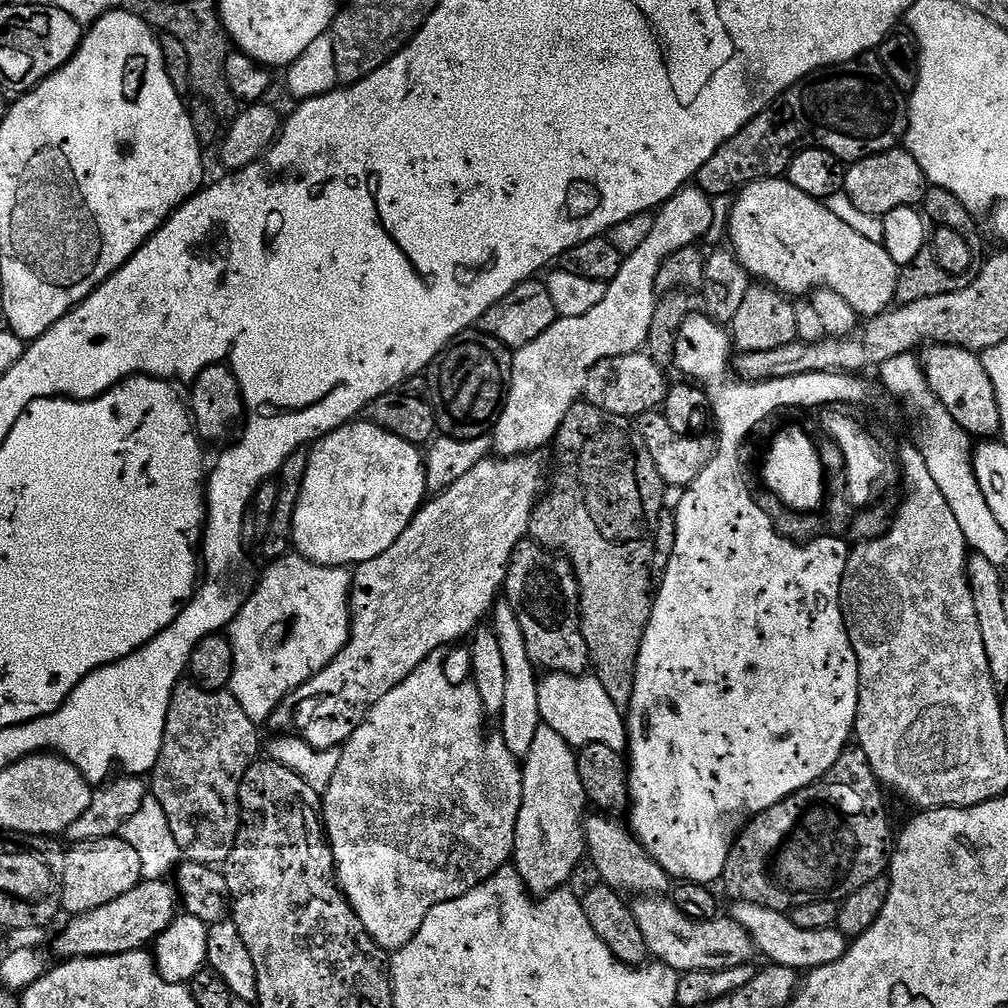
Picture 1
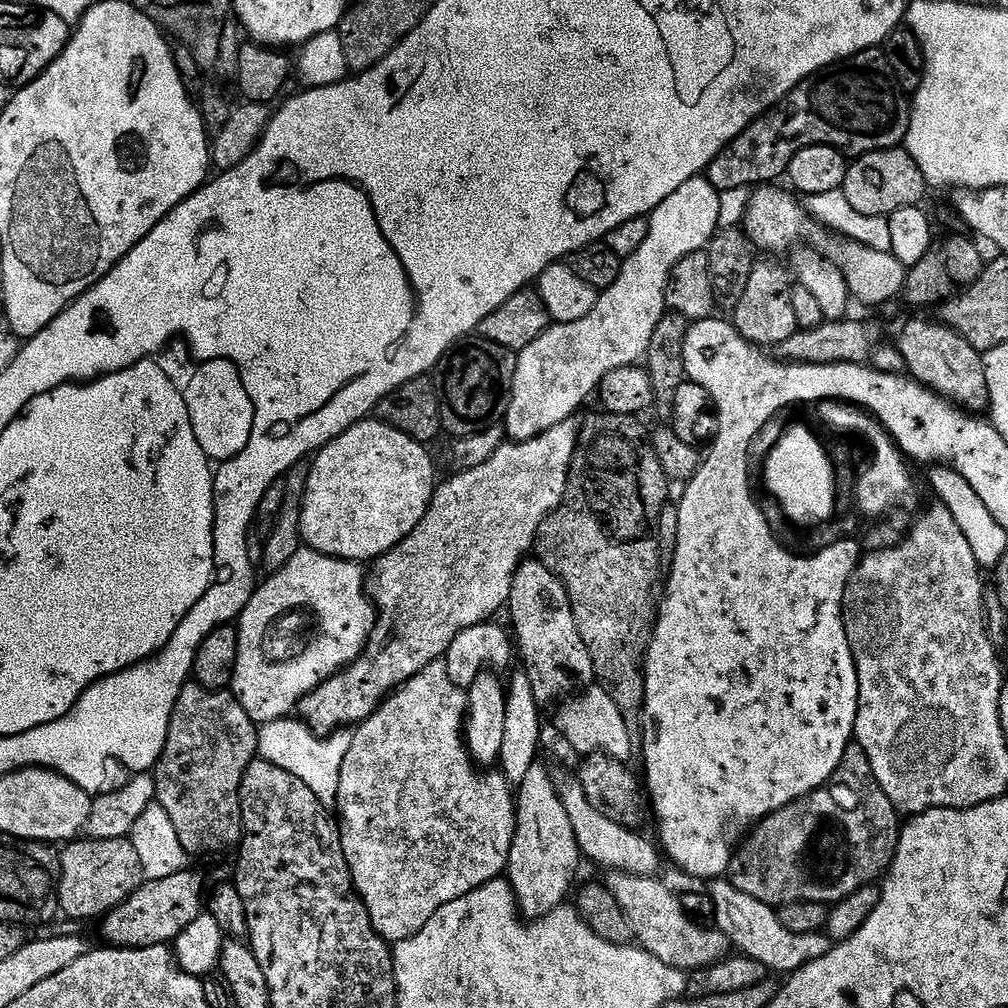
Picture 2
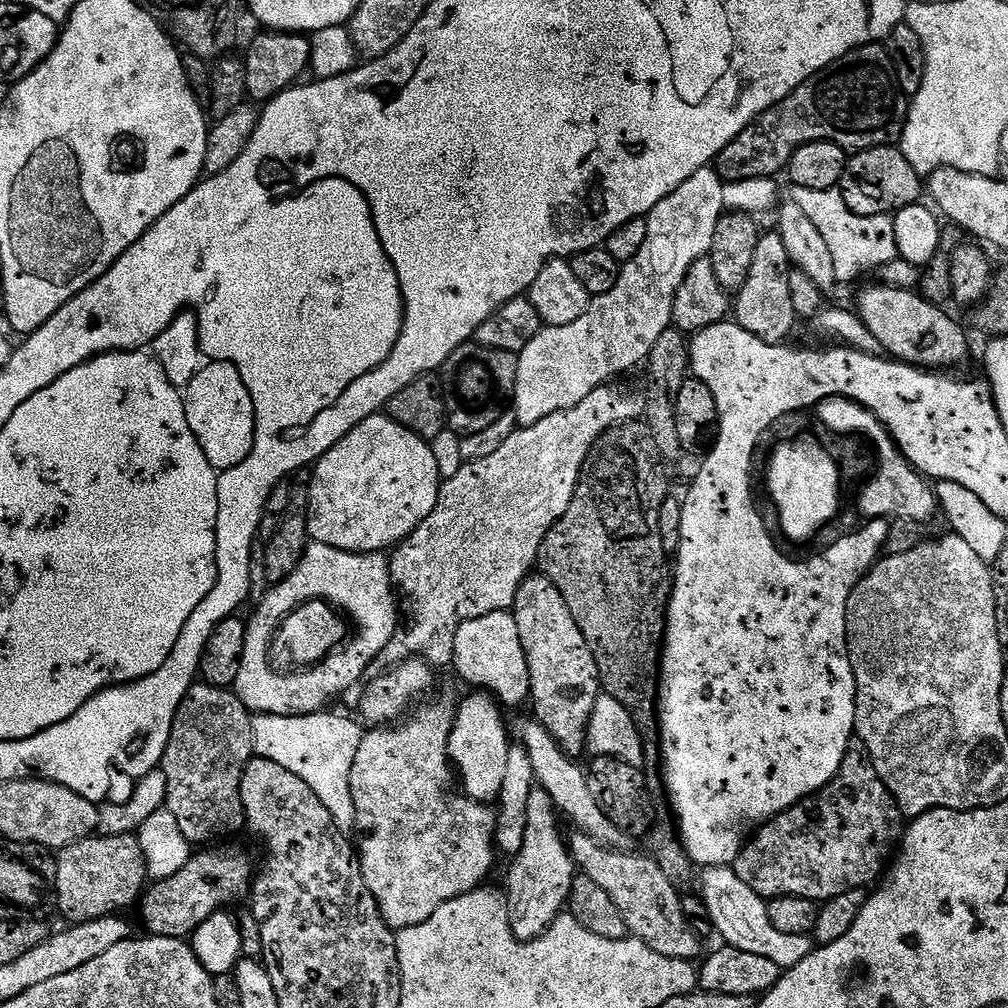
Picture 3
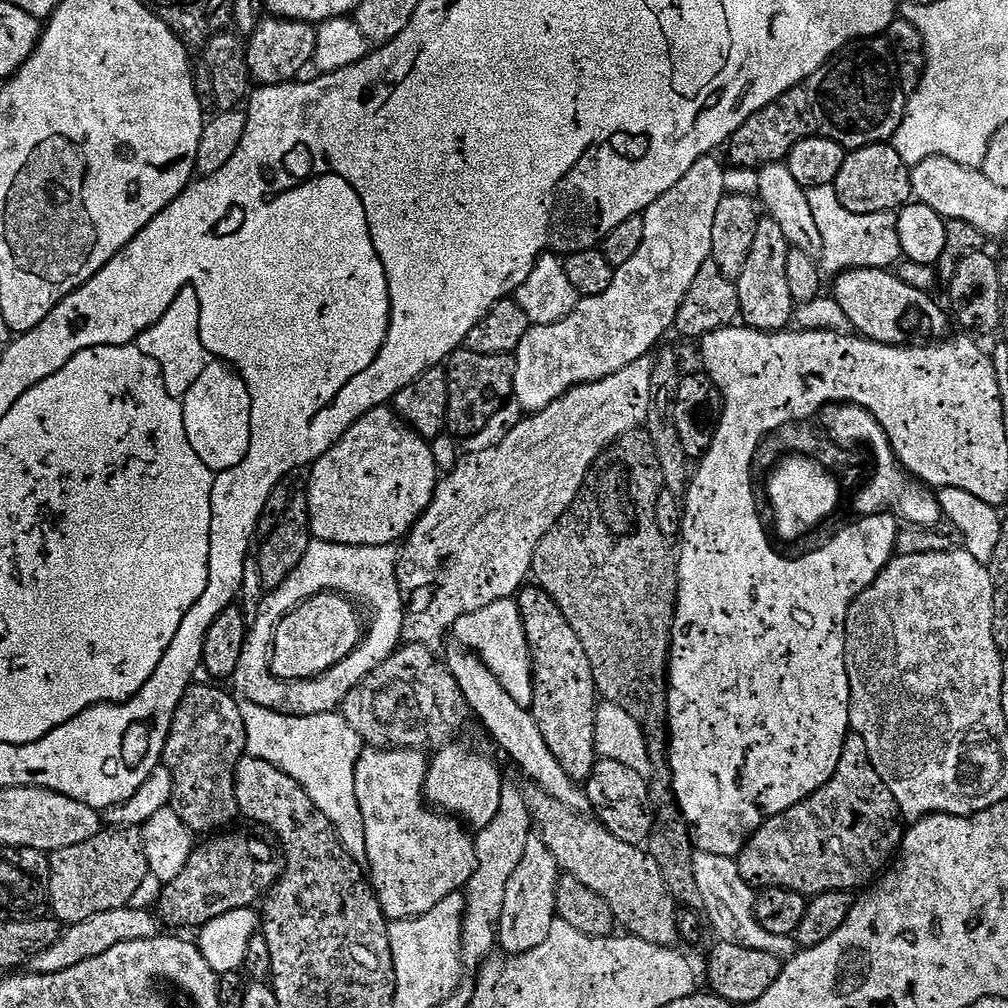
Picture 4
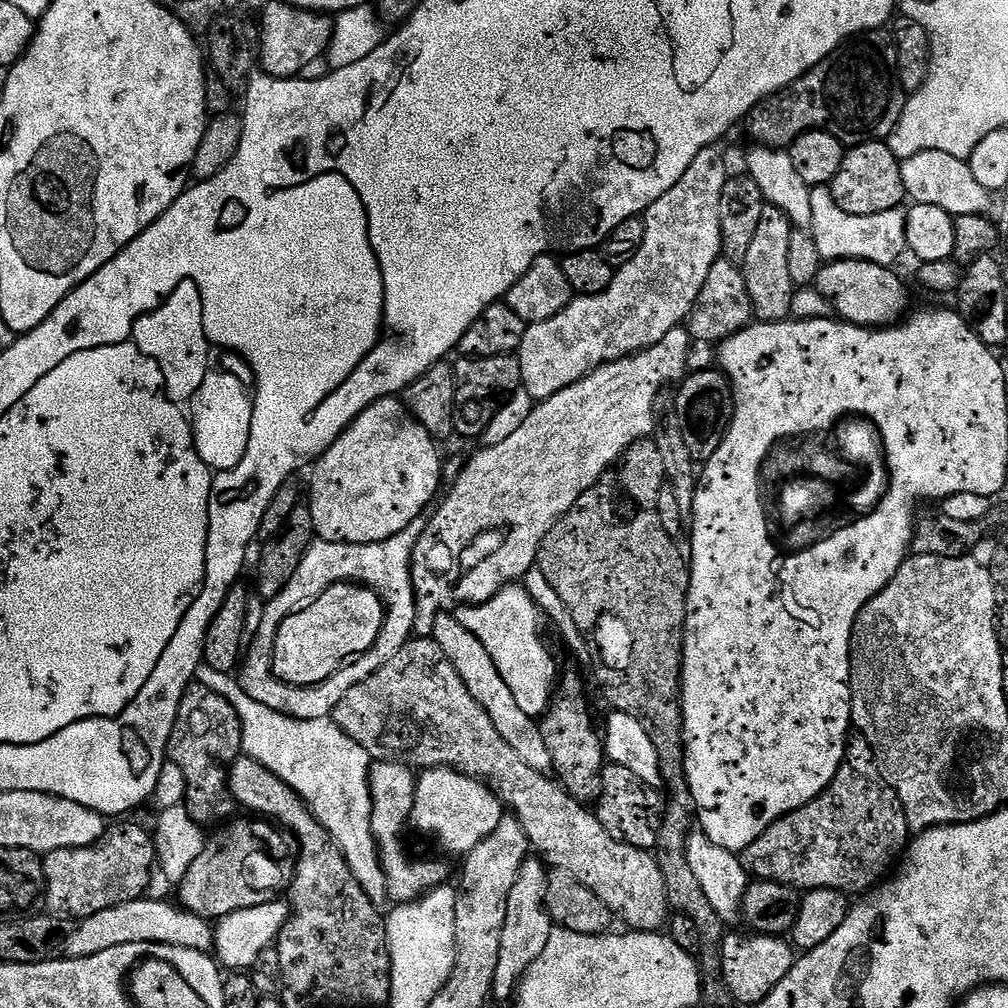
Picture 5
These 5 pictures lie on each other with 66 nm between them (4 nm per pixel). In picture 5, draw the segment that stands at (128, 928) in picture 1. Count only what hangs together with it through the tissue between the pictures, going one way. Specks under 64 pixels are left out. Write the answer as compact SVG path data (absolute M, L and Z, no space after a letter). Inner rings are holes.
M233 819L219 830L213 831L216 832L213 836L211 833L207 837L202 854L194 858L190 870L186 870L186 878L182 878L182 882L178 885L178 892L180 892L178 903L181 908L198 914L209 922L218 922L223 916L229 916L238 910L269 904L289 887L292 876L296 872L298 845L295 836L287 830L281 830L267 819L248 819L252 820Z

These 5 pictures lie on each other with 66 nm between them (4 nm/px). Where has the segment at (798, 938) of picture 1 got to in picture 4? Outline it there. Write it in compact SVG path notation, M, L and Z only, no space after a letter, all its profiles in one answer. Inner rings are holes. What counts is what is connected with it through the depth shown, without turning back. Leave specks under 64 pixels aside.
M697 851L694 858L694 878L698 881L698 894L702 894L703 915L711 931L713 928L723 943L746 946L746 950L766 950L766 954L774 954L781 958L796 955L798 945L793 937L770 934L770 930L766 930L762 922L758 922L757 893L742 878L733 857Z

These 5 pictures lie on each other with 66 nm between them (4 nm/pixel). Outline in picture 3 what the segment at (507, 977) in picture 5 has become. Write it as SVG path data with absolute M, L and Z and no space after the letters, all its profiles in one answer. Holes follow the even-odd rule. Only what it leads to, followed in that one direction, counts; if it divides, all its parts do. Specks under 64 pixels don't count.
M533 787L530 800L526 802L526 832L522 838L522 848L517 856L511 857L508 868L508 925L519 940L537 940L547 930L557 916L565 911L568 895L572 892L572 881L578 875L578 869L572 862L572 854L566 843L566 836L560 833L556 825L558 810L552 804L550 794L542 787Z

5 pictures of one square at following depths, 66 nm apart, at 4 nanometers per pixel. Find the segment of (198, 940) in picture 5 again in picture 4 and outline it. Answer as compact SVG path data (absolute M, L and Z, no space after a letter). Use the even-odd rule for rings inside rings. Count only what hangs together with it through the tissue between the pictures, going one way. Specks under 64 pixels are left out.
M129 906L118 910L105 910L102 914L93 914L91 918L86 918L86 922L67 925L60 933L60 940L54 942L54 946L50 946L50 950L42 950L42 954L33 958L30 962L31 971L40 974L56 974L77 966L80 962L89 961L90 958L104 954L106 950L113 949L114 946L121 945L124 942L154 939L161 935L161 921L153 913L152 917L146 909L136 907Z

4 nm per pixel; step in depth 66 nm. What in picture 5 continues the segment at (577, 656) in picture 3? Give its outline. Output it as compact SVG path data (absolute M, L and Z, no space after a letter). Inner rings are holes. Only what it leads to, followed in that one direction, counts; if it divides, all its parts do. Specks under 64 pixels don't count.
M568 680L564 689L549 703L548 711L539 721L540 733L550 750L550 762L555 779L581 802L592 802L600 795L600 774L604 771L606 757L601 737L592 730L592 716L588 704L580 697L580 684Z

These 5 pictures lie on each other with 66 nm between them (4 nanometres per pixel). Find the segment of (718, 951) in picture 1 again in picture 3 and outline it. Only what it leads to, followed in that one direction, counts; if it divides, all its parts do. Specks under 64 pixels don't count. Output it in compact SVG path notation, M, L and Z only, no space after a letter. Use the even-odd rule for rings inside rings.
M576 832L573 837L573 840L572 837L570 840L573 864L583 875L590 878L590 882L602 886L602 890L610 894L614 906L618 906L629 933L635 939L666 958L692 962L695 961L696 955L701 955L701 937L684 917L682 896L681 893L676 893L679 892L677 885L673 884L670 878L666 878L662 870L658 870L651 856L635 856L632 850L606 848L585 832Z

